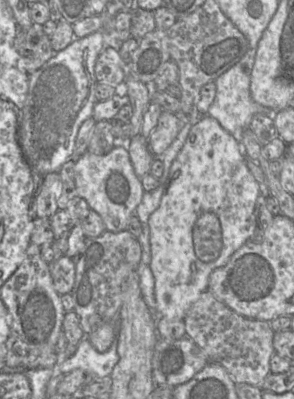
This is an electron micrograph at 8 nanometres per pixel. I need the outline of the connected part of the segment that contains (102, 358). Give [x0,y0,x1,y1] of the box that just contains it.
[58,314,119,378]

